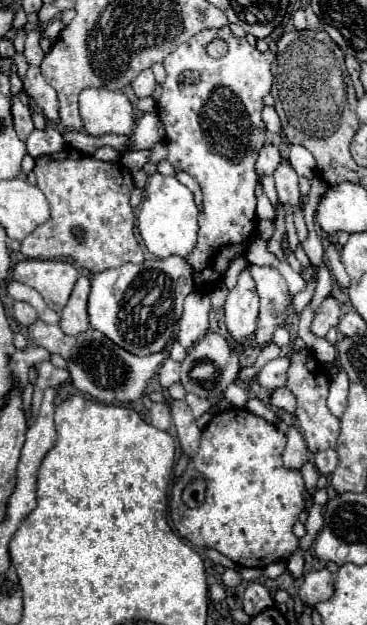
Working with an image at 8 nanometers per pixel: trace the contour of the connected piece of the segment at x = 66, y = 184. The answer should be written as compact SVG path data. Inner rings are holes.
M68 146L56 154L40 156L26 182L44 192L52 210L50 222L38 226L22 240L26 258L72 258L82 268L90 268L92 274L144 260L134 236L134 212L130 208L134 182L130 170L120 162L102 162ZM78 230L82 232L80 238L76 236Z

